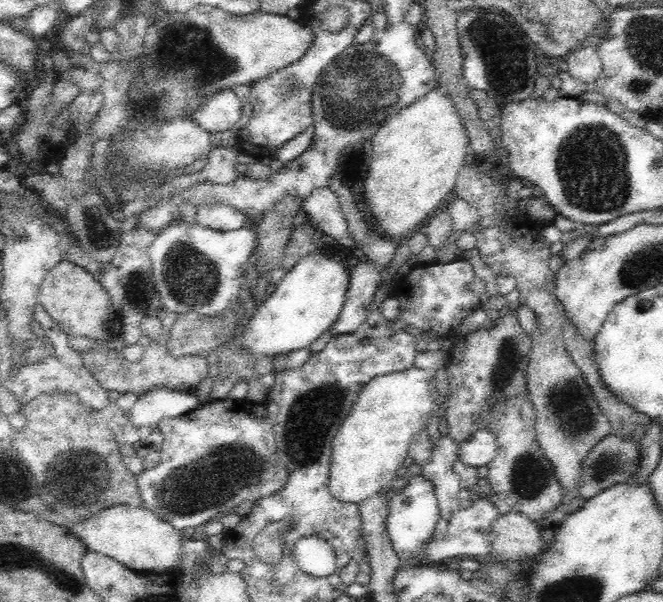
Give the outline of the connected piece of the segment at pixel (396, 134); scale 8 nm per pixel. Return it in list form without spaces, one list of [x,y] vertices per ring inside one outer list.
[[[438,89],[405,106],[398,116],[384,124],[372,139],[372,163],[364,181],[364,194],[370,210],[372,226],[382,226],[390,236],[402,236],[410,230],[417,232],[430,216],[432,210],[443,204],[448,192],[453,192],[458,170],[465,164],[464,158],[470,151],[469,137],[450,97]]]

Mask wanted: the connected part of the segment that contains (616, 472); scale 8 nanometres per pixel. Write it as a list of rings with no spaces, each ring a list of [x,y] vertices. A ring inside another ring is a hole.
[[[614,434],[605,436],[582,460],[582,474],[580,474],[580,483],[578,486],[578,494],[585,499],[596,496],[599,492],[620,484],[633,478],[640,464],[640,447],[633,440],[626,440]]]

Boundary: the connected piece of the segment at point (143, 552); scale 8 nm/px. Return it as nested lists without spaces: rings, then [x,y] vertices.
[[[116,504],[102,508],[85,520],[68,524],[72,533],[87,546],[87,550],[109,556],[136,572],[164,572],[180,568],[182,536],[170,522],[160,520],[156,512],[142,505]]]

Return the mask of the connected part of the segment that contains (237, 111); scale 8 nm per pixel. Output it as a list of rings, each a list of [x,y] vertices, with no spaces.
[[[230,89],[216,92],[208,100],[200,101],[200,104],[193,102],[193,107],[194,122],[204,130],[214,133],[232,129],[233,124],[242,114],[244,104]]]

